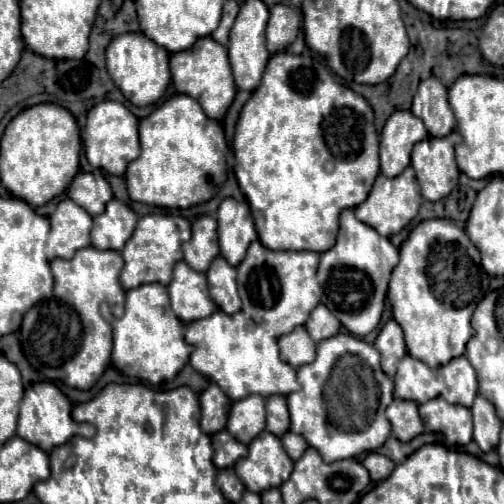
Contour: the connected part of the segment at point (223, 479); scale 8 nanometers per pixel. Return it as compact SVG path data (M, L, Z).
M232 467L220 469L216 483L222 489L226 501L230 501L230 503L236 503L236 499L240 499L240 495L244 493L244 485L242 485L242 481L238 479L238 475Z

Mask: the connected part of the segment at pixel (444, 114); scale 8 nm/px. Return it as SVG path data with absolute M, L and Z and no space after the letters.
M436 77L420 81L412 113L424 121L430 135L448 135L456 127L456 117L448 105L448 89Z

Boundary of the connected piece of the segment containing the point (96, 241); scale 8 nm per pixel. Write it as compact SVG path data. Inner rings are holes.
M118 199L108 201L106 211L94 217L92 245L96 249L122 251L124 243L132 237L136 221L136 213L126 203Z

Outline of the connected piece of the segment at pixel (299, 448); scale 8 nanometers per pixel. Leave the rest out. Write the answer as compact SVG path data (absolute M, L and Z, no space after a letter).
M286 431L280 439L282 439L282 443L284 443L286 453L288 453L288 455L290 455L290 459L294 459L294 461L296 461L296 459L306 451L306 447L308 447L306 439L304 439L302 435L292 433L292 431Z

